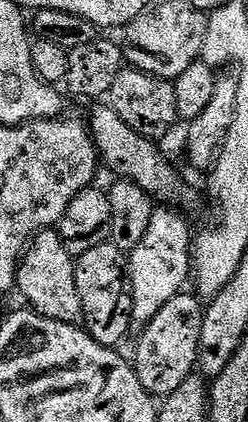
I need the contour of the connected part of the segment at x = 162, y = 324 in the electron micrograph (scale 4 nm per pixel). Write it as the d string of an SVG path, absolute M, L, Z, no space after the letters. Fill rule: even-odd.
M179 293L167 303L167 308L155 319L155 324L147 331L147 336L139 343L139 356L133 359L133 366L139 372L139 379L143 388L151 392L152 396L174 397L188 386L187 378L191 370L197 367L201 359L201 346L199 342L203 339L203 307L188 293Z

